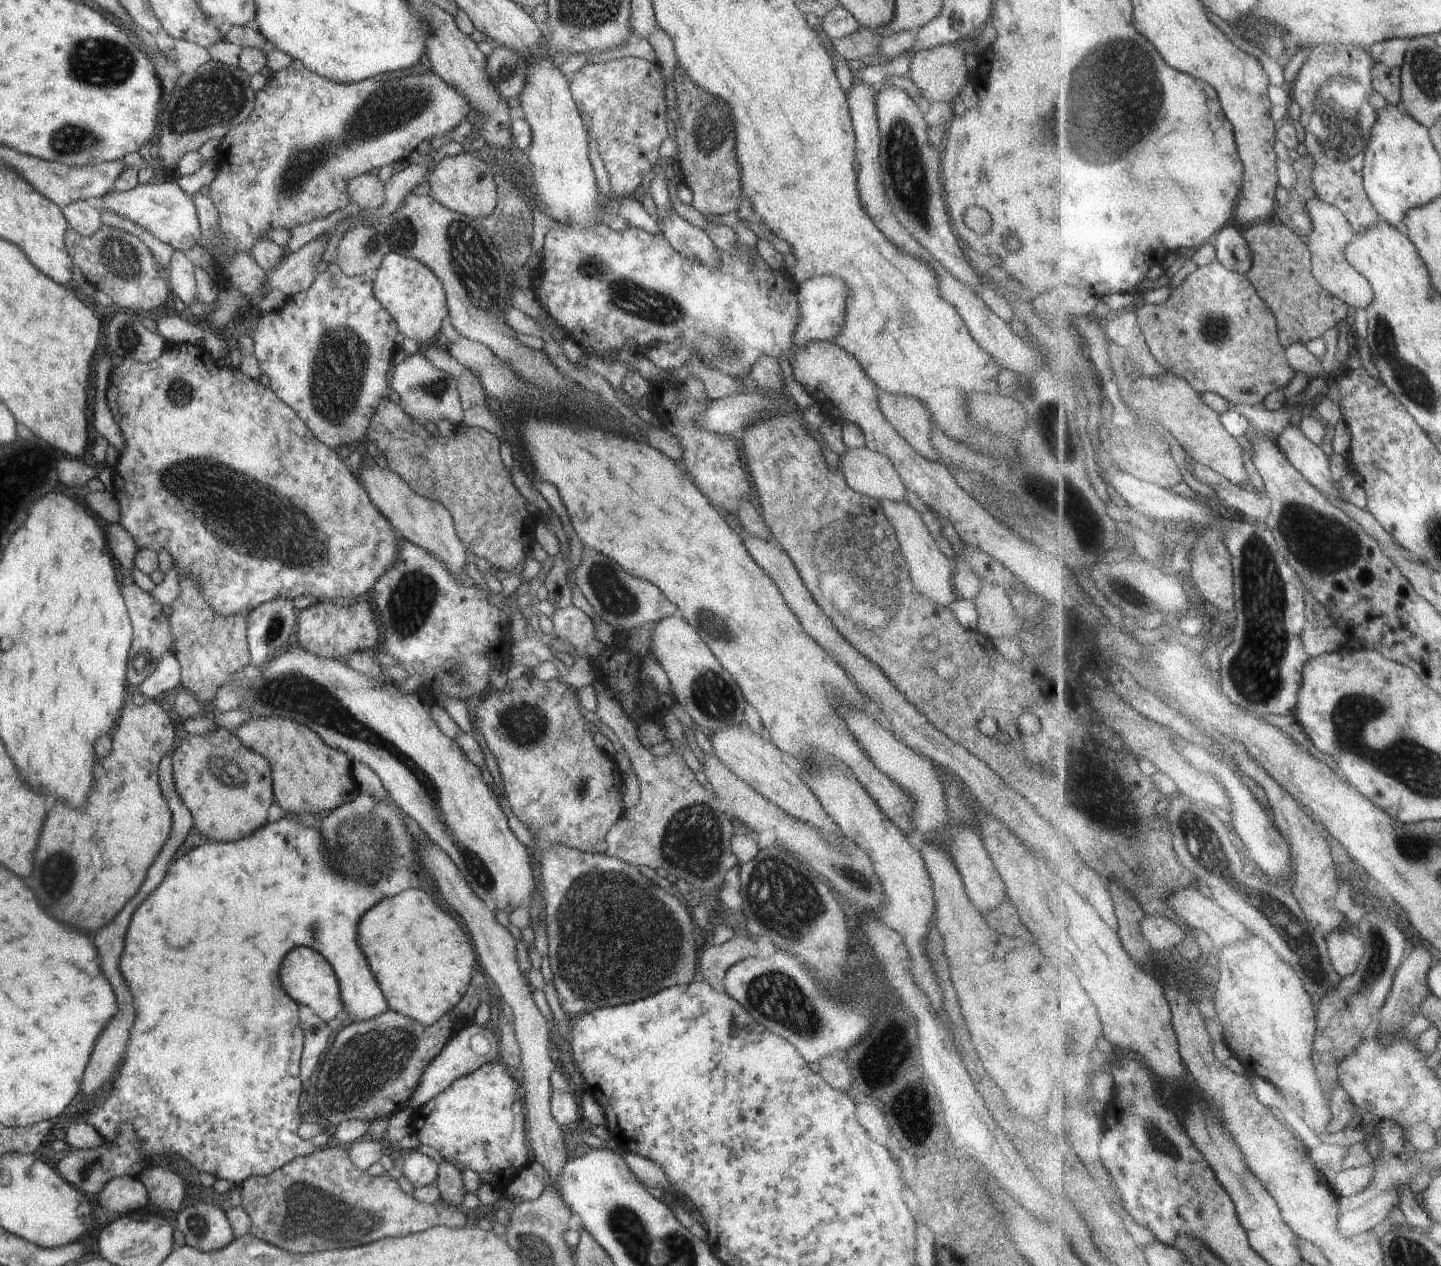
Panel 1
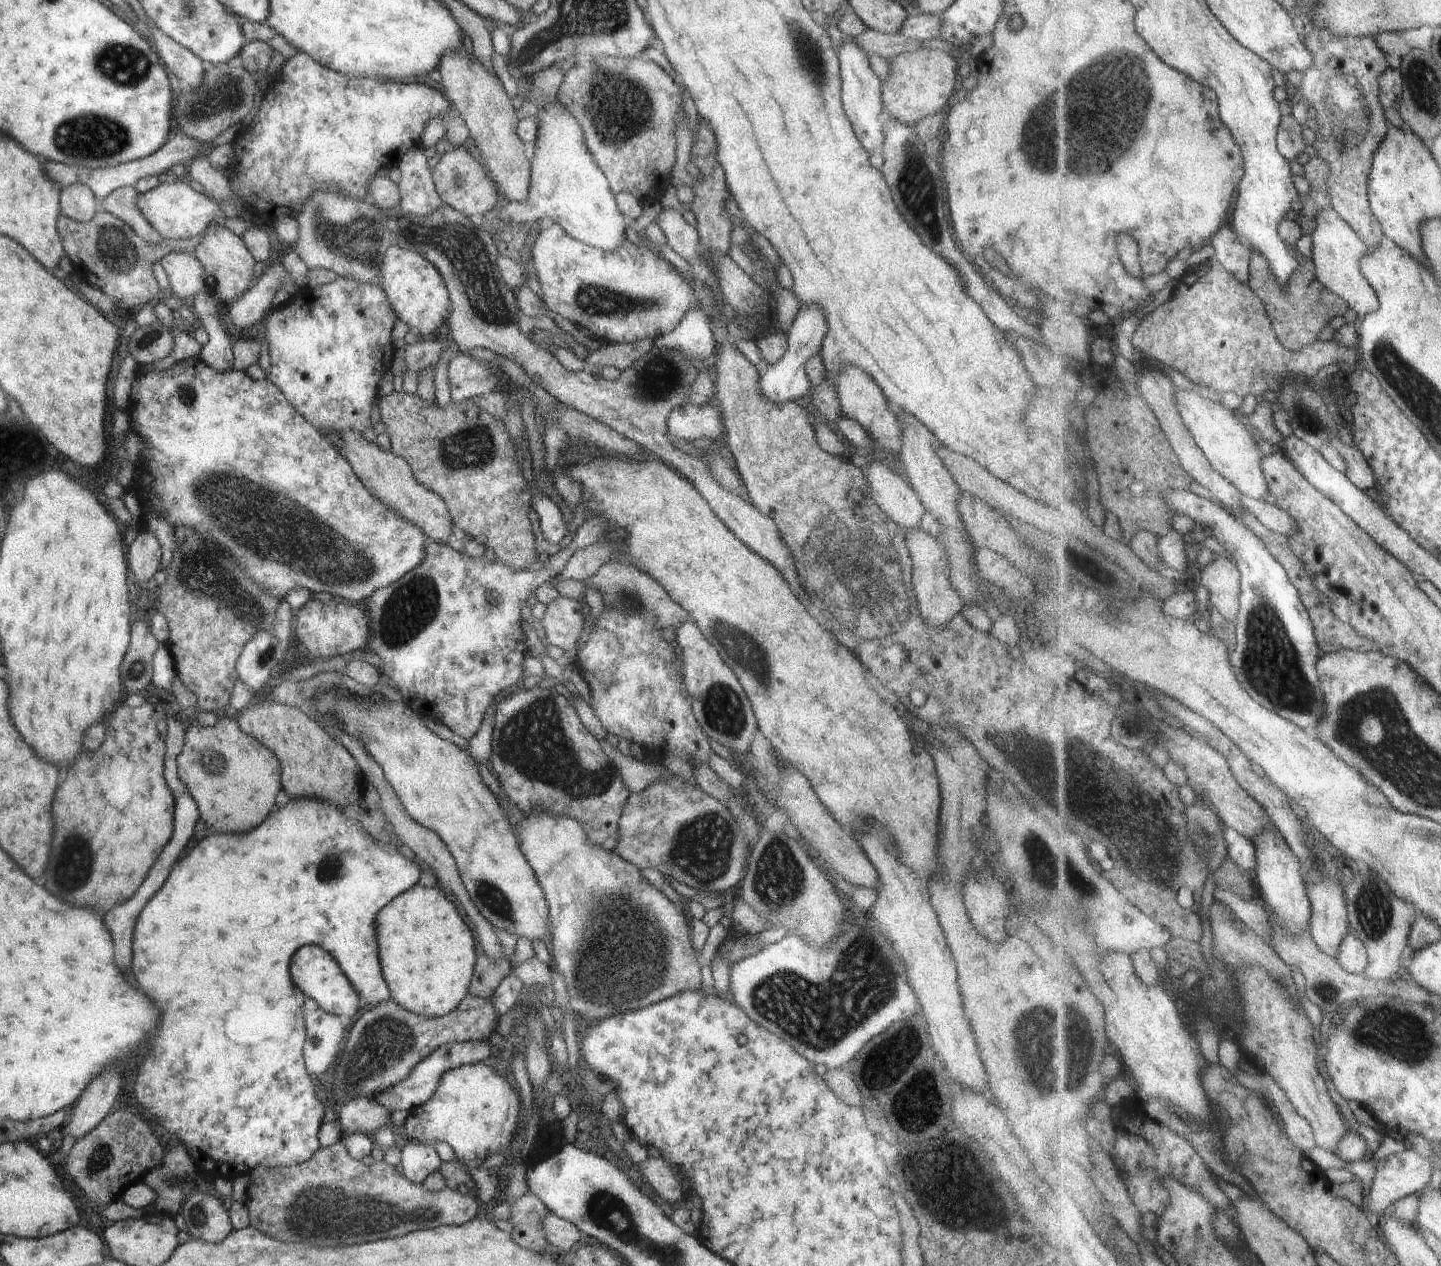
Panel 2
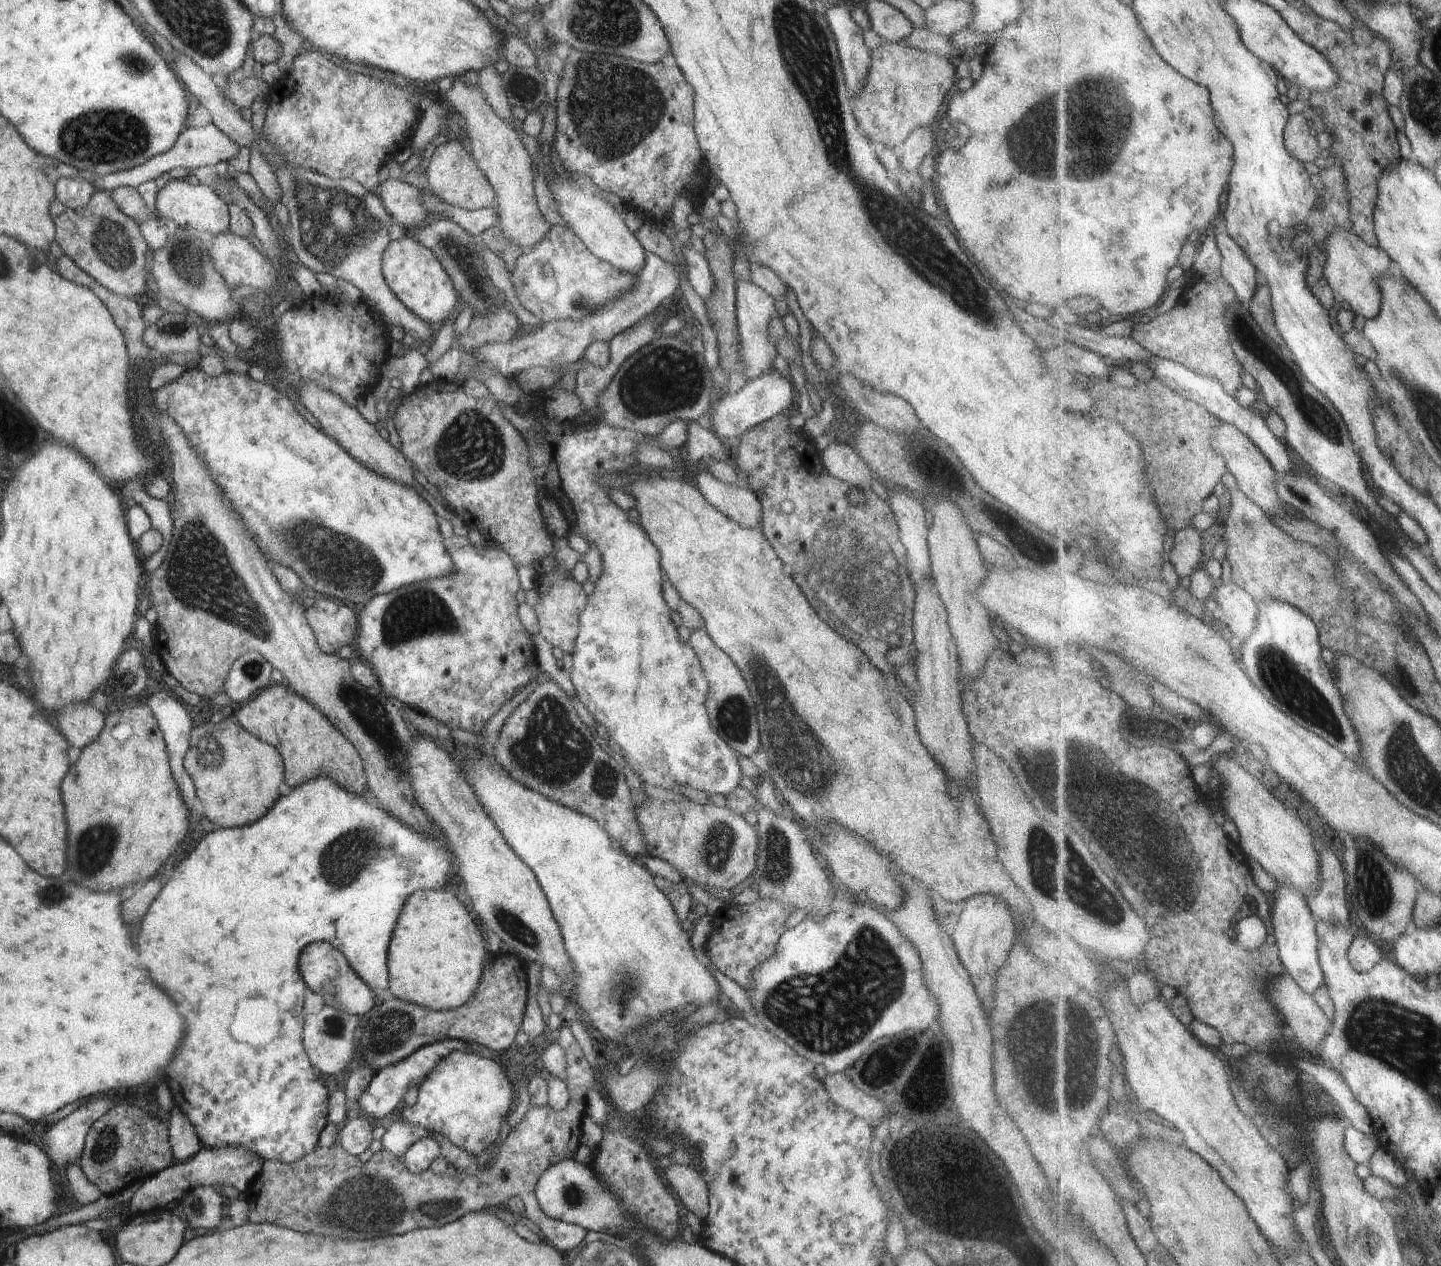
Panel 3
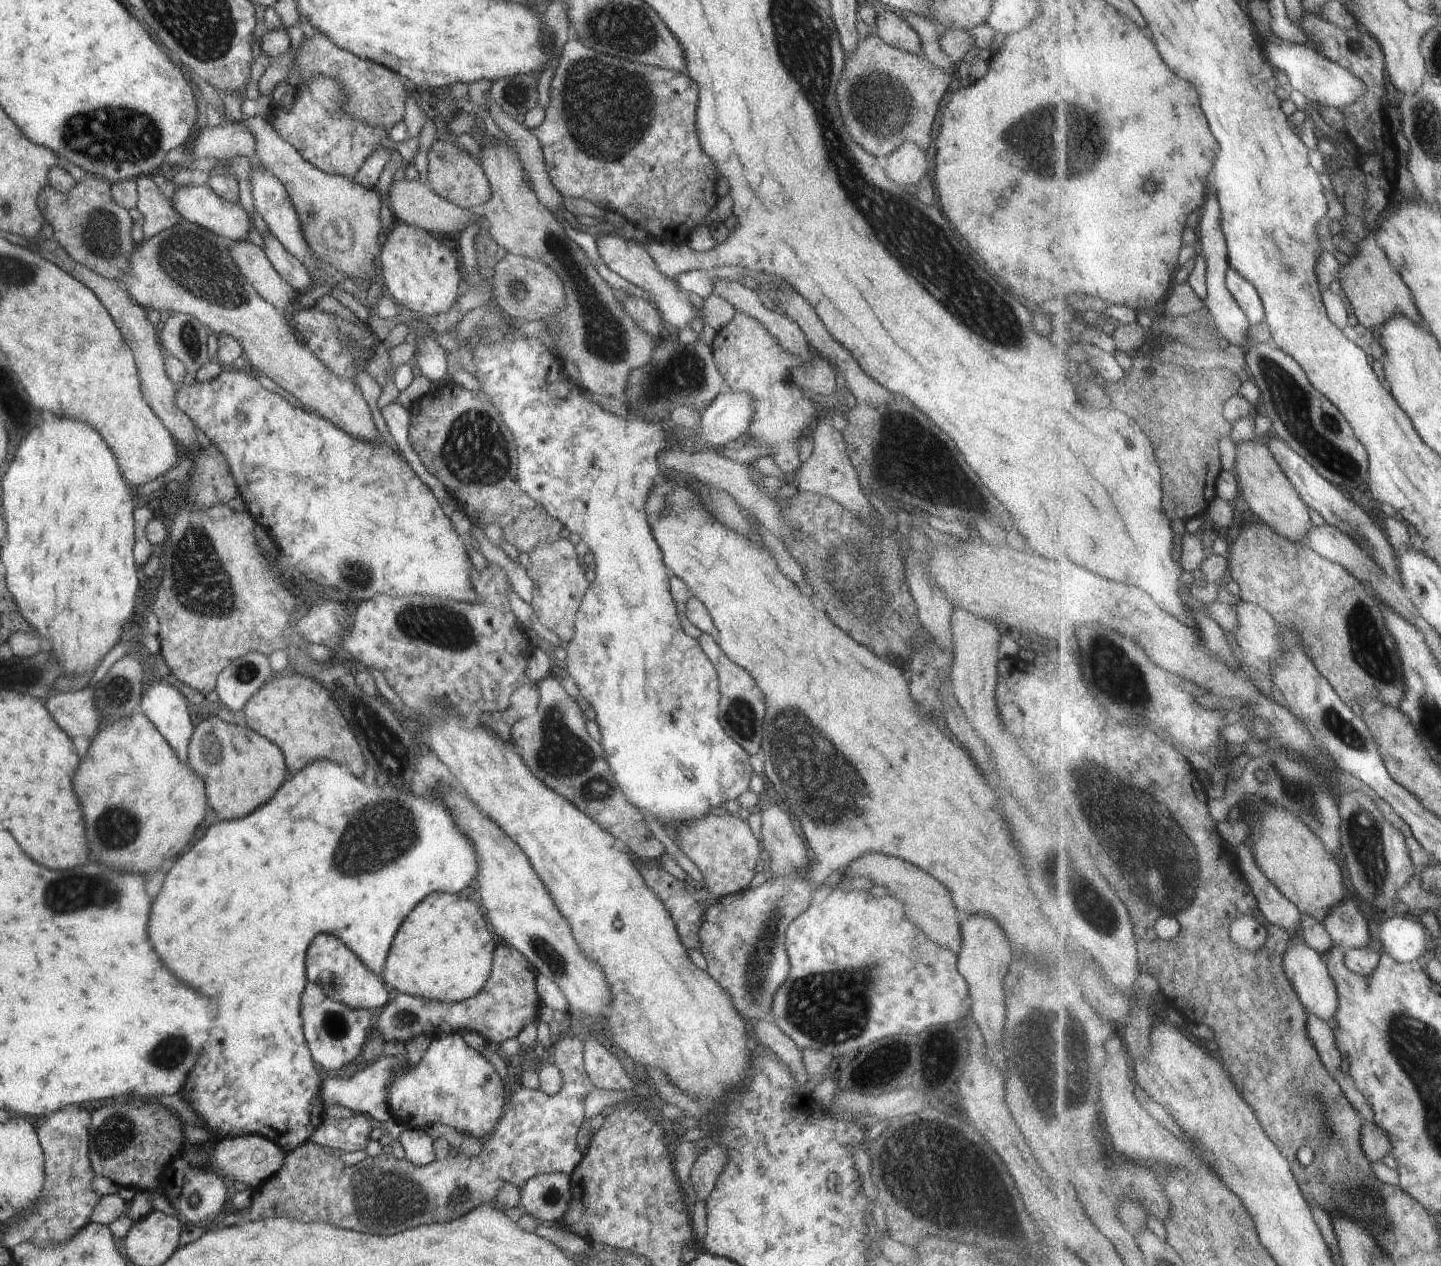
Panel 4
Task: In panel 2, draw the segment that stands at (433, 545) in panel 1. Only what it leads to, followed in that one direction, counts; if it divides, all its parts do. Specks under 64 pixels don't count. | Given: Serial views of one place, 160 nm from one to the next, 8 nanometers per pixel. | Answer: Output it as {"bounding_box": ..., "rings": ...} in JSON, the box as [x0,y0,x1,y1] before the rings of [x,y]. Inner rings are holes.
{"bounding_box":[338,431,453,545],"rings":[[[356,431],[338,433],[344,440],[346,449],[342,455],[352,467],[358,480],[374,495],[384,506],[394,511],[403,521],[418,527],[422,534],[439,545],[446,545],[452,533],[453,520],[451,519],[446,503],[429,488],[422,486],[412,474],[411,466],[391,450],[380,448],[376,443],[366,442],[361,439],[361,434]]]}

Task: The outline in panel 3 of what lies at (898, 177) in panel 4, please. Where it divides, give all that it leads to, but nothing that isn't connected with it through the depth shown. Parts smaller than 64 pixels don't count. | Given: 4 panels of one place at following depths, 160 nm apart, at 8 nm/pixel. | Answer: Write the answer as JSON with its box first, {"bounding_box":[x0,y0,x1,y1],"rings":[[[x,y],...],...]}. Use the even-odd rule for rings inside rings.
{"bounding_box":[897,125,934,172],"rings":[[[929,125],[915,128],[908,138],[897,149],[897,155],[902,168],[908,172],[918,171],[924,156],[934,150],[932,133]]]}

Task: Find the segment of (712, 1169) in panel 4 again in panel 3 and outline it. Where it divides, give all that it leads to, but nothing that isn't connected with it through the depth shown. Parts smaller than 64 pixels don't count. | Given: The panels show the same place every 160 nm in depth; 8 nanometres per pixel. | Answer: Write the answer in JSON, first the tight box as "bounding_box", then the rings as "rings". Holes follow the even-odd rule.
{"bounding_box":[666,1166,708,1218],"rings":[[[672,1166],[666,1170],[666,1182],[678,1190],[680,1200],[692,1210],[698,1218],[708,1214],[708,1192],[702,1176],[692,1166]]]}

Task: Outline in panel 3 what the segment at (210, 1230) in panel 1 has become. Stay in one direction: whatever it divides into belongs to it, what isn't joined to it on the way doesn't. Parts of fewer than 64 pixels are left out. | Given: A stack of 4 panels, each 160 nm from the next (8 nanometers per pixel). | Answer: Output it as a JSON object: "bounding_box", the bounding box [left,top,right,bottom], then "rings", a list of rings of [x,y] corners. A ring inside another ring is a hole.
{"bounding_box":[180,1187,222,1230],"rings":[[[213,1187],[189,1190],[180,1200],[182,1218],[188,1228],[218,1230],[222,1224],[222,1195]]]}

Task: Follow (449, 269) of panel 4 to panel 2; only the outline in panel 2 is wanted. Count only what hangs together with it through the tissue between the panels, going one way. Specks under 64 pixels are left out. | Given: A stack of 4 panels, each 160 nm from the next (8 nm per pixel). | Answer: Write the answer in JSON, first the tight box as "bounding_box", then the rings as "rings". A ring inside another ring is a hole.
{"bounding_box":[378,245,451,336],"rings":[[[390,245],[380,263],[381,278],[378,285],[385,292],[397,317],[406,324],[414,336],[438,334],[451,310],[451,300],[443,278],[436,267],[421,254]]]}

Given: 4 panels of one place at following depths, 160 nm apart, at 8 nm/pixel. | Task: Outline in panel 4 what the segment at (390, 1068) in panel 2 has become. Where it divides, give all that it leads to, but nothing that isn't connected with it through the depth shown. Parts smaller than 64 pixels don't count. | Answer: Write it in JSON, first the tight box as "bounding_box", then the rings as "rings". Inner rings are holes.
{"bounding_box":[375,945,542,1044],"rings":[[[498,945],[493,952],[492,970],[482,990],[468,1000],[457,1003],[441,1003],[425,998],[399,993],[383,1007],[375,1022],[375,1028],[386,1042],[408,1042],[412,1038],[412,1022],[422,1022],[414,1028],[438,1032],[438,1026],[448,1026],[448,1032],[474,1031],[487,1042],[501,1044],[508,1038],[516,1038],[527,1022],[538,1018],[542,1002],[537,993],[537,970],[530,961],[510,945]]]}

